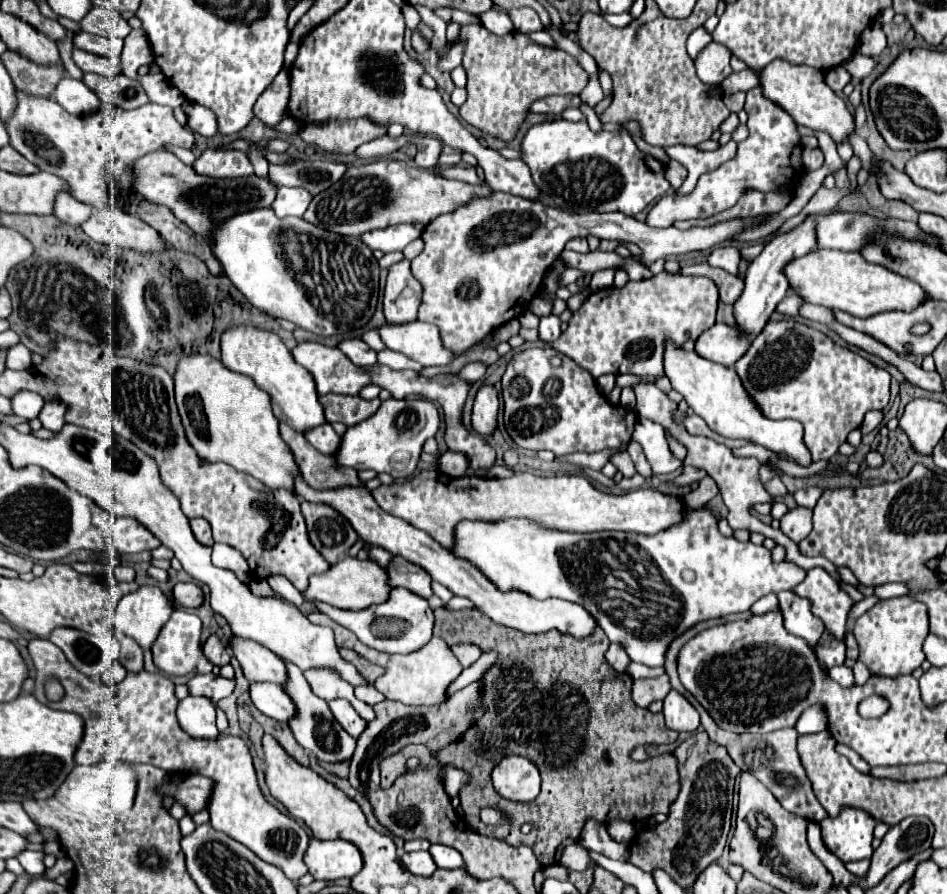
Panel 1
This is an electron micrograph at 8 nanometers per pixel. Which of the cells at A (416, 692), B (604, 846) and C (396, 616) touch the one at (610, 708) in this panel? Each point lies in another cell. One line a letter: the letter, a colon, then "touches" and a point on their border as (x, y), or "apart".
A: touches (442, 639)
B: touches (586, 822)
C: touches (433, 623)

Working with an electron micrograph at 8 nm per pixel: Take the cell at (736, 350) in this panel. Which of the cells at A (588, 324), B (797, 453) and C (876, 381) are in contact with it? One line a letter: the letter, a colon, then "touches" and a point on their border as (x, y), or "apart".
A: touches (704, 330)
B: touches (712, 361)
C: touches (744, 353)

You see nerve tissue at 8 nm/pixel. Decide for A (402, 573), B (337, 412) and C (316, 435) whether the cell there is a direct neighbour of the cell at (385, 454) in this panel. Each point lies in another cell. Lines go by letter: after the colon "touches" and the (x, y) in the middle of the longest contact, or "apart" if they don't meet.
A: apart
B: touches (367, 417)
C: touches (339, 446)

